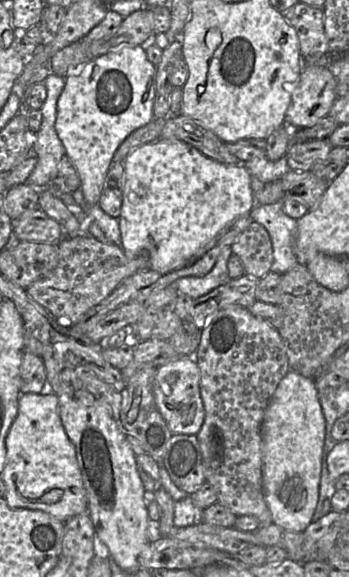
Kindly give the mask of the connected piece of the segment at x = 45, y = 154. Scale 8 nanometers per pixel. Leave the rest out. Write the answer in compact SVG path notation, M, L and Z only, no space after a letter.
M50 73L43 83L47 89L47 97L40 109L42 123L38 133L32 135L31 140L38 160L26 182L36 189L46 188L59 175L59 164L61 158L66 154L55 130L57 102L64 89L65 78Z

